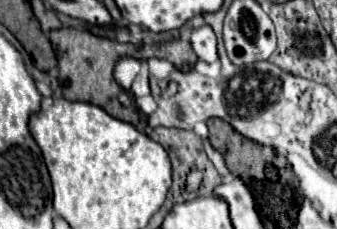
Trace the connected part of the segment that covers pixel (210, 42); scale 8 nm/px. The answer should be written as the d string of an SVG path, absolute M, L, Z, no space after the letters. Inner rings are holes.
M206 24L202 28L196 28L192 32L192 48L198 54L200 60L204 62L216 62L218 60L218 50L216 50L216 36L212 32L212 28Z

